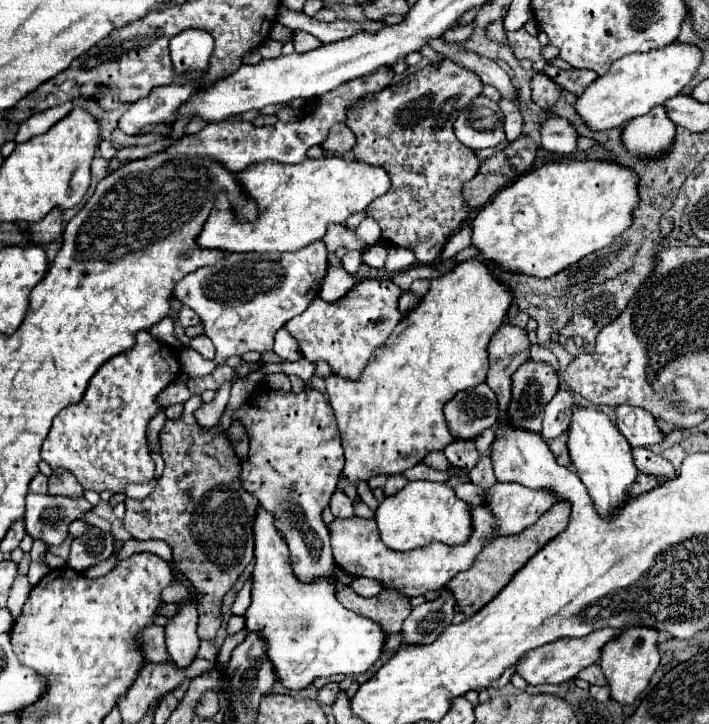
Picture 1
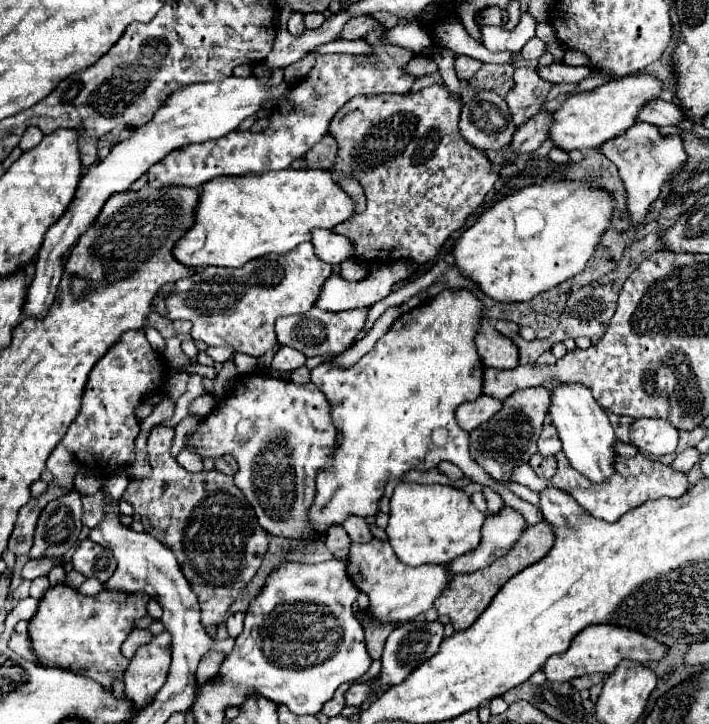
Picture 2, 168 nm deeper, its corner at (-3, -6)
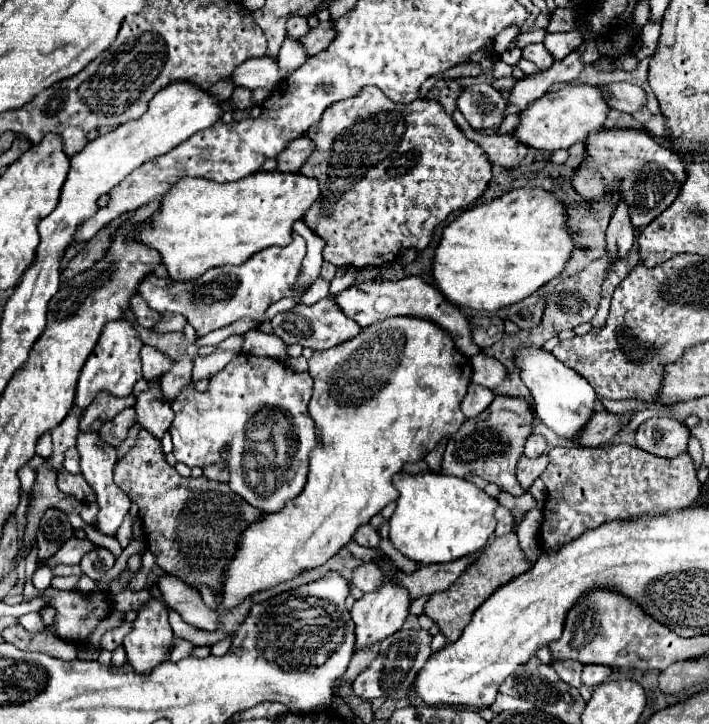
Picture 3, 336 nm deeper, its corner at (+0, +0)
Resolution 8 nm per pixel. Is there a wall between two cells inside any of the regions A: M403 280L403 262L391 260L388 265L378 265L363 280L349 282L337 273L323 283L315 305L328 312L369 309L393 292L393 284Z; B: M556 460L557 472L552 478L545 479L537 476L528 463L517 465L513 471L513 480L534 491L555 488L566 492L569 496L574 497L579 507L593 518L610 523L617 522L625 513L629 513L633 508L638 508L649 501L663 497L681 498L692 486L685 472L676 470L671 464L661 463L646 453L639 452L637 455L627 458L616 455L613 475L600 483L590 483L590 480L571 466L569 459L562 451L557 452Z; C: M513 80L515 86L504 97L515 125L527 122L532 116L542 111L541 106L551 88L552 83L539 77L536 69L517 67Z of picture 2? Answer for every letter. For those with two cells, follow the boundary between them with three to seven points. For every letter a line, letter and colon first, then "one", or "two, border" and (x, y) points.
A: one
B: one
C: one

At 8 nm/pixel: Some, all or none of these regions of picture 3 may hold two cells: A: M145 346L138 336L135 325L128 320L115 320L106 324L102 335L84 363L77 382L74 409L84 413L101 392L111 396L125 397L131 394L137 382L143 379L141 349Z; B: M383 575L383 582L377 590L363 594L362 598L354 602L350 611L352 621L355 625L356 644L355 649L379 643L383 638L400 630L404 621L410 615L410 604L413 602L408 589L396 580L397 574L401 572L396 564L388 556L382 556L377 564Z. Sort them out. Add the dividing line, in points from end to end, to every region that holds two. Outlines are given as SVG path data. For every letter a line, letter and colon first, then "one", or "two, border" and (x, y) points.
A: one
B: one

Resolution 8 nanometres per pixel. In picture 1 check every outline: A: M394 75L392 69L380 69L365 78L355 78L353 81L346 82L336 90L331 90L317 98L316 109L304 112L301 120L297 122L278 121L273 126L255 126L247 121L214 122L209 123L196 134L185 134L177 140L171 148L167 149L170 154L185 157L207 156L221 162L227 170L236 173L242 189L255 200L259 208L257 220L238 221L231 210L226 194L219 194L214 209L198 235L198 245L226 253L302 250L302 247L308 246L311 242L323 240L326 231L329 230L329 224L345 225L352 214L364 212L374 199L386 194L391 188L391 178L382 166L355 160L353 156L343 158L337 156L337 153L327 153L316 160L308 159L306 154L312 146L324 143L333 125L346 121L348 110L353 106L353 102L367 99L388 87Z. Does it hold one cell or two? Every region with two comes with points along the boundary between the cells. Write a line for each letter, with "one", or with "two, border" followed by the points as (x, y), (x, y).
A: two, border (307, 159), (296, 163), (265, 160), (254, 163), (236, 173)

